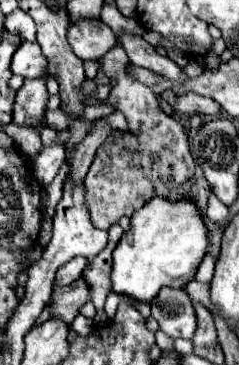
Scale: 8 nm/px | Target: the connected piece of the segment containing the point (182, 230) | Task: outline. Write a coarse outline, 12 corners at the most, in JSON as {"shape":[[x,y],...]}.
{"shape":[[150,199],[114,249],[112,291],[184,287],[208,249],[196,199]]}

